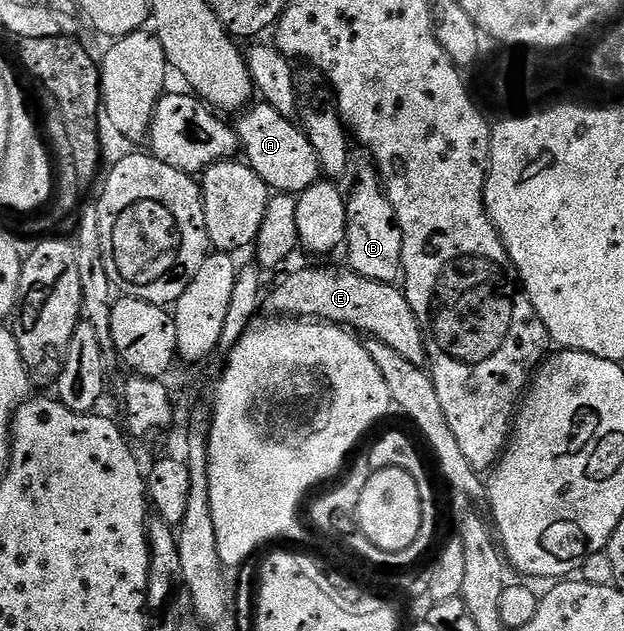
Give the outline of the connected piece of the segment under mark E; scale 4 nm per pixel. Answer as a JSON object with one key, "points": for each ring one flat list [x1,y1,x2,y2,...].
{"points":[[306,267,282,279,270,291,270,307,275,316,289,317,294,321,321,321,345,325,362,337,384,341,388,349,396,349,400,357,419,365,427,362,426,344,422,327,412,305,408,305,406,292,394,283,368,281,355,271,332,271,326,267]]}

